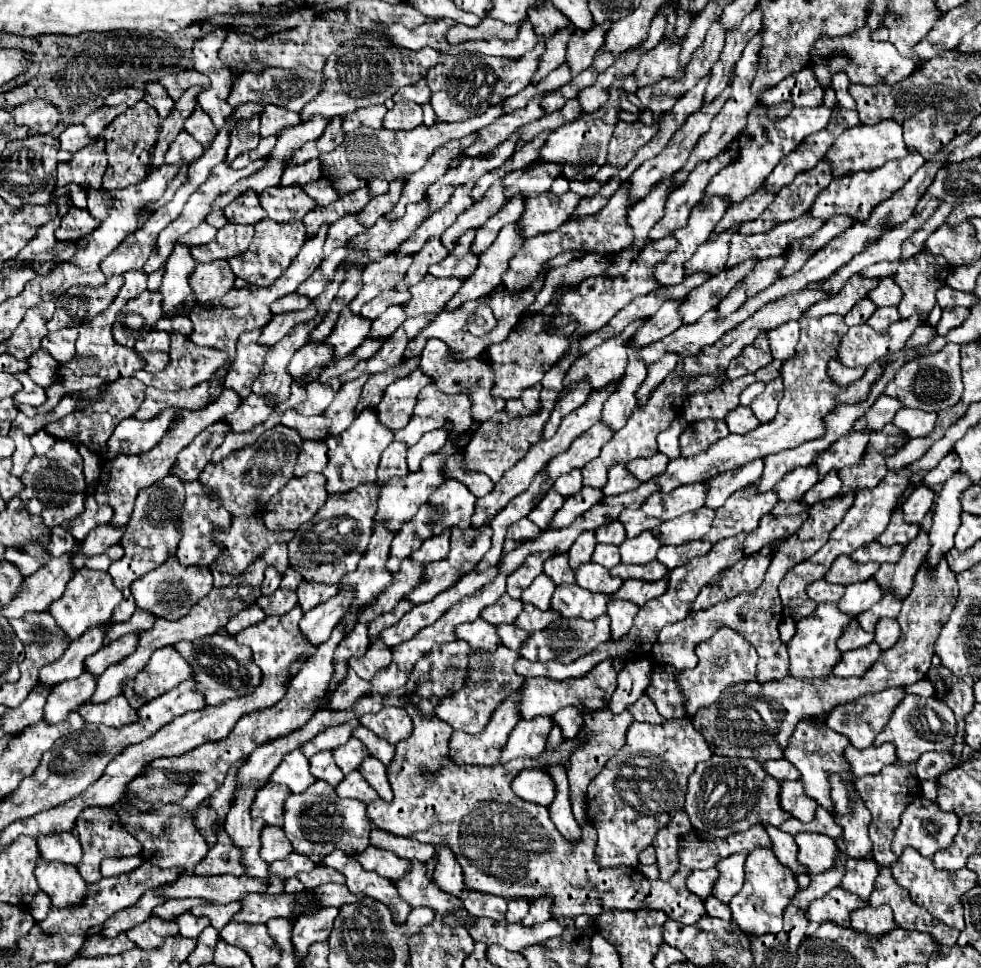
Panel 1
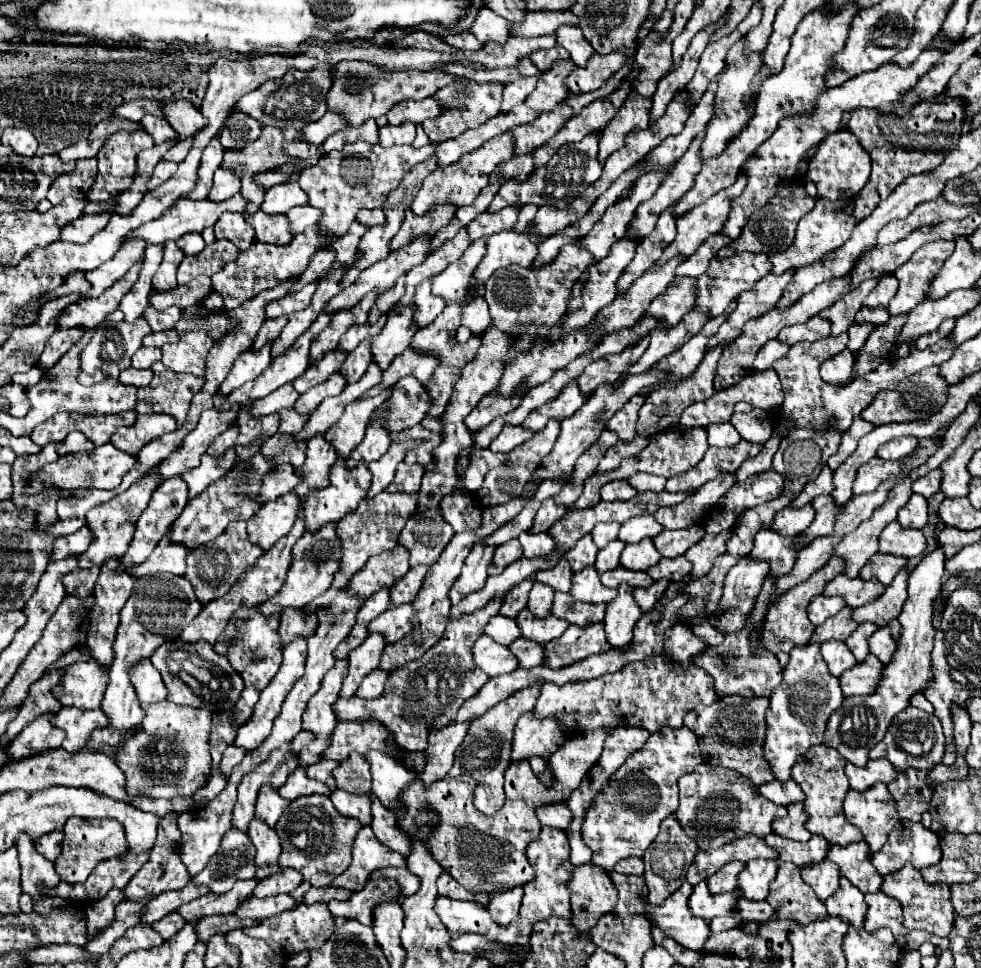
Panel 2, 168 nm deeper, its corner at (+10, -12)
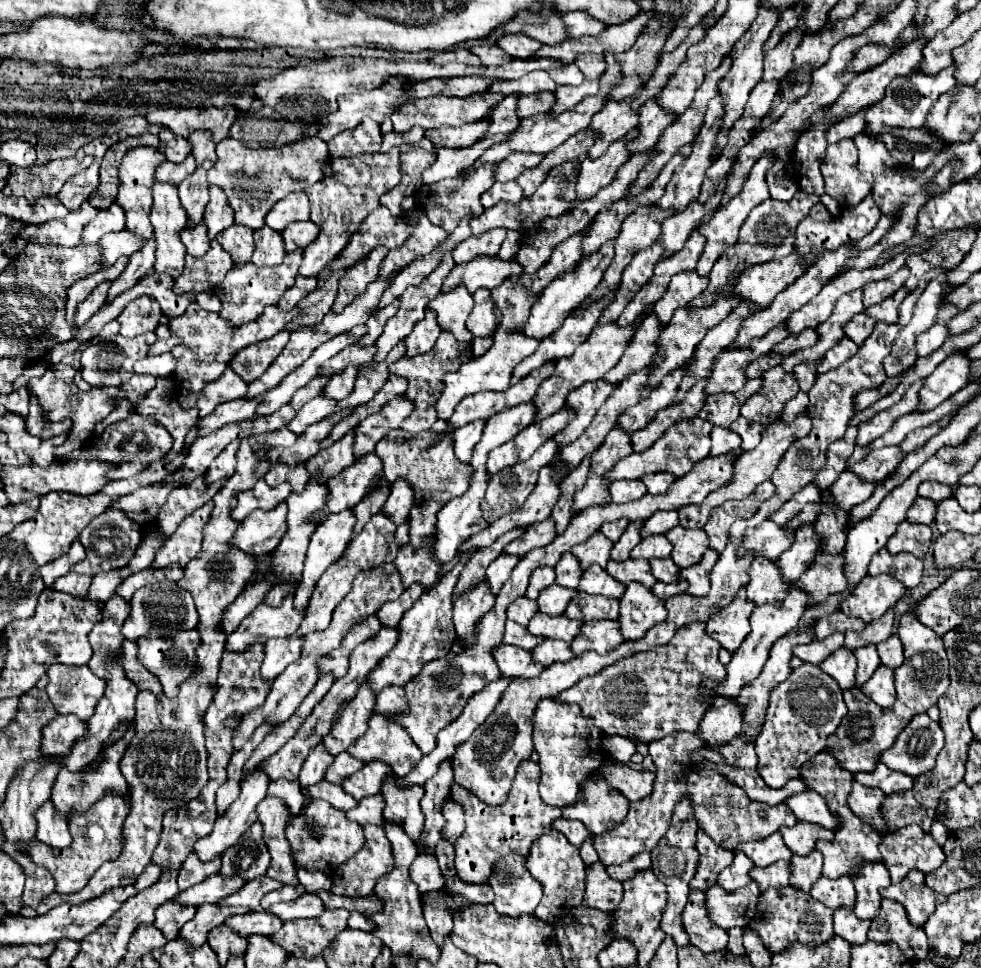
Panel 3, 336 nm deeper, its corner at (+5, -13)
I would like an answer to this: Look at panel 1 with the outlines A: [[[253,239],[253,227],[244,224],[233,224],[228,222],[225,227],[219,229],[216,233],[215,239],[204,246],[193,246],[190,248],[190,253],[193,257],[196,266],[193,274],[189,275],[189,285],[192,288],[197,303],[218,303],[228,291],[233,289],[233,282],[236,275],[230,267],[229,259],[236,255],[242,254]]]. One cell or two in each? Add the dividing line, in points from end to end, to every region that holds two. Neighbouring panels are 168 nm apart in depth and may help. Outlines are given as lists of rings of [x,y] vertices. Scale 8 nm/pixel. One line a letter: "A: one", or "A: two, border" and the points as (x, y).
A: two, border (228, 260), (217, 259), (196, 264)

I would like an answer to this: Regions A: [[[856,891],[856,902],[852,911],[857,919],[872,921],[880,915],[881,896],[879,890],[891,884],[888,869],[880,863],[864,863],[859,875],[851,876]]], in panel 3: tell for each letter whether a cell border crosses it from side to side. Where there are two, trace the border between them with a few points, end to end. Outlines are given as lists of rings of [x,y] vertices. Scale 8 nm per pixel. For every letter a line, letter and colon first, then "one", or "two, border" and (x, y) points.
A: one

